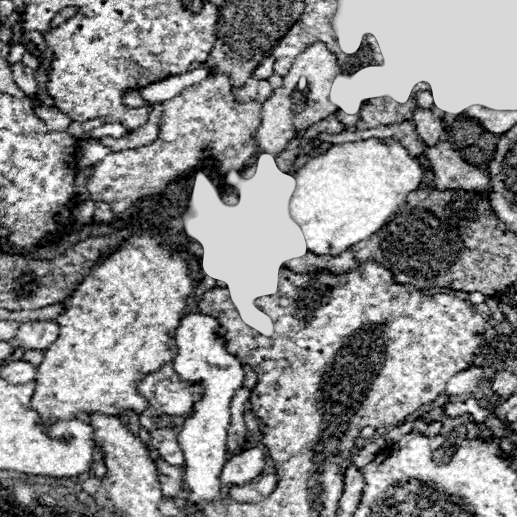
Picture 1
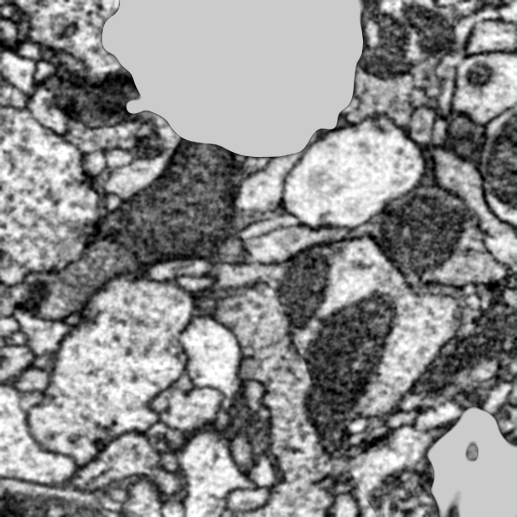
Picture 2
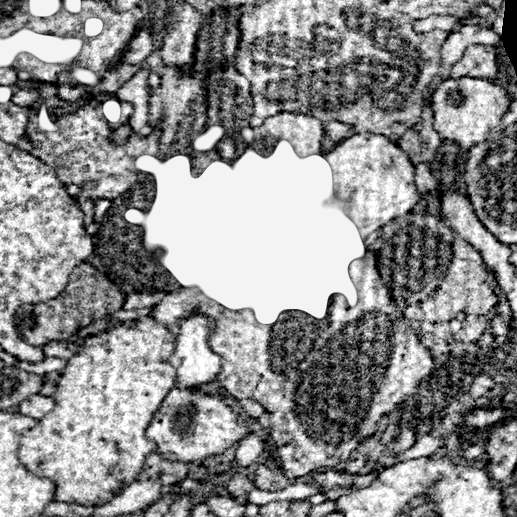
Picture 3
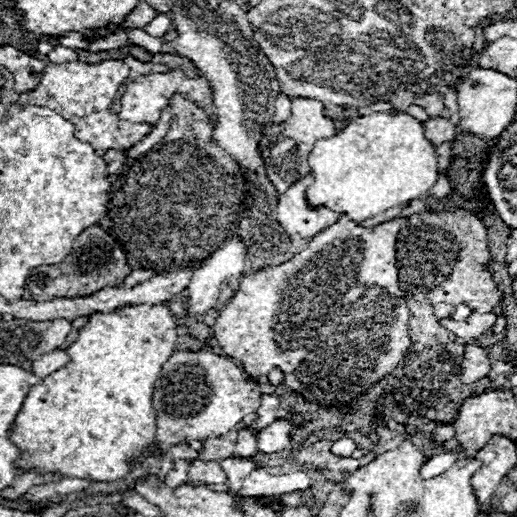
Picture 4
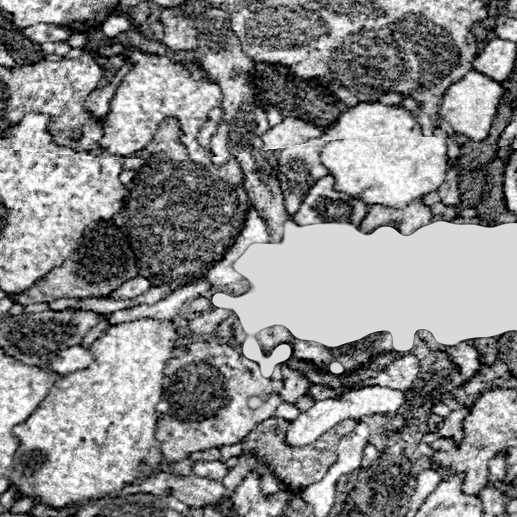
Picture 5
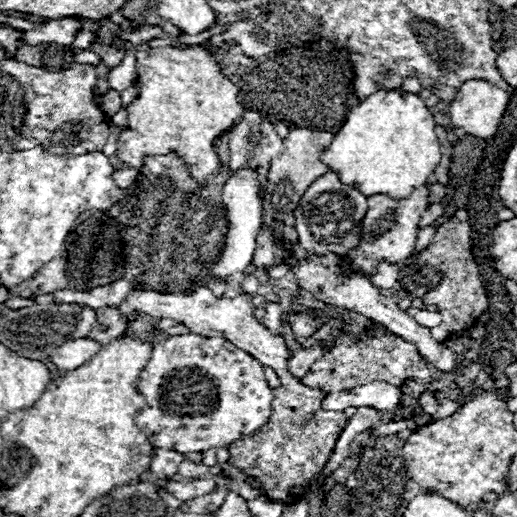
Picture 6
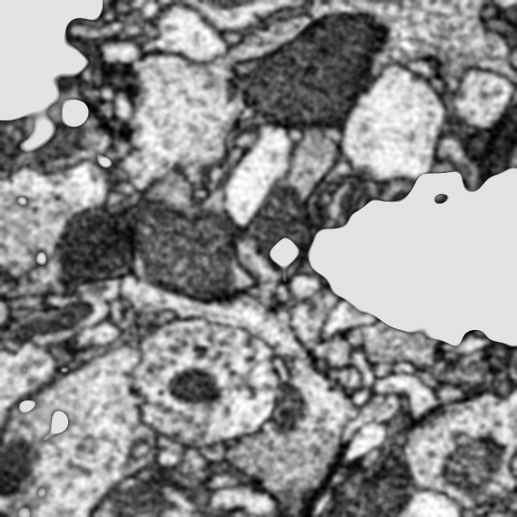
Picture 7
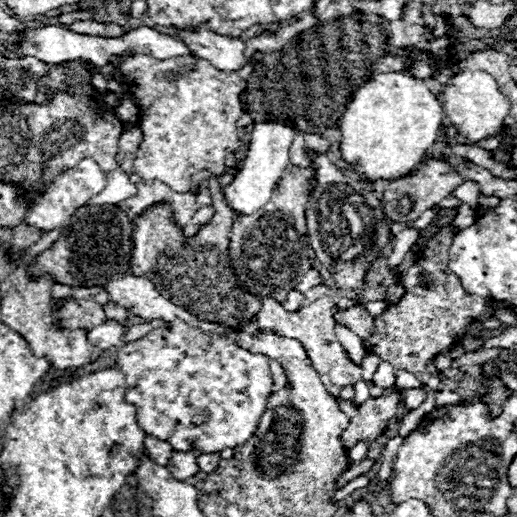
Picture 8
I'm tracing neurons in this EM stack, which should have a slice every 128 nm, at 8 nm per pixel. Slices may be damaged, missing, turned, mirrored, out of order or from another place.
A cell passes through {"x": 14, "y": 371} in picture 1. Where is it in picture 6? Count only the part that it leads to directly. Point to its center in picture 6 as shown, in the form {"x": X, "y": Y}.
{"x": 71, "y": 356}

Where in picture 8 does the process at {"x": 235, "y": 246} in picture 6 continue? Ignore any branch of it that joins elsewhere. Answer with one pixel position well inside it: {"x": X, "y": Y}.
{"x": 267, "y": 157}

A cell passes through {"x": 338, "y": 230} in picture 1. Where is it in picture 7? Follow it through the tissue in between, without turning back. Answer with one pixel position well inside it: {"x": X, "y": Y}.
{"x": 392, "y": 131}

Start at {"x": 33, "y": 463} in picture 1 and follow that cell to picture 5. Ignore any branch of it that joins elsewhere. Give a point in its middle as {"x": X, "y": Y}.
{"x": 0, "y": 393}

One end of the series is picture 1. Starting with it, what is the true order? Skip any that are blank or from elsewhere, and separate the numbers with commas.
1, 2, 3, 4, 5, 6, 7, 8

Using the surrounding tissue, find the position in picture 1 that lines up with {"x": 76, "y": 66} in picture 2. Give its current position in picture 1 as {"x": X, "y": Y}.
{"x": 70, "y": 55}

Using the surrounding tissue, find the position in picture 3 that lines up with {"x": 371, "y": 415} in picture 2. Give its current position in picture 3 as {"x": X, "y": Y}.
{"x": 377, "y": 443}

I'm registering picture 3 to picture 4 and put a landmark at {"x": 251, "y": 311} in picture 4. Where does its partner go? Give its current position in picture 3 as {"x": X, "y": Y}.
{"x": 243, "y": 337}

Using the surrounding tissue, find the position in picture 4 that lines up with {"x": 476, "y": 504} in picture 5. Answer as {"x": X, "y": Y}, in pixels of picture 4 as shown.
{"x": 465, "y": 503}

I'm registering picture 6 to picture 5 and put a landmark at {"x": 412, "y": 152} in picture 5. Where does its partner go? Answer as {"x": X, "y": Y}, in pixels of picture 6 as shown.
{"x": 401, "y": 151}

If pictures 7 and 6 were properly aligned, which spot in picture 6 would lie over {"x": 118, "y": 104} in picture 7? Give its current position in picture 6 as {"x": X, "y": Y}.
{"x": 124, "y": 97}

